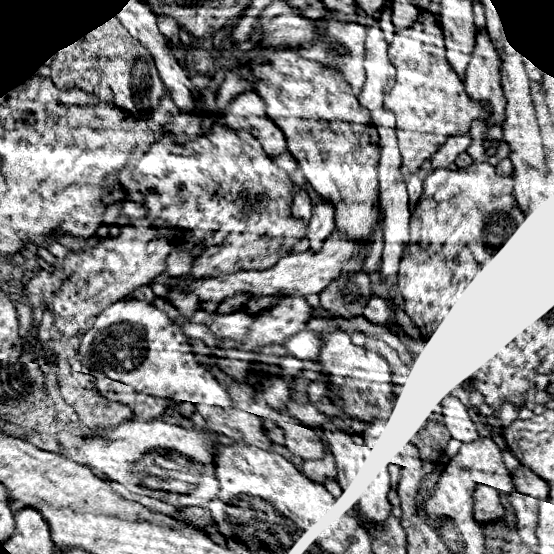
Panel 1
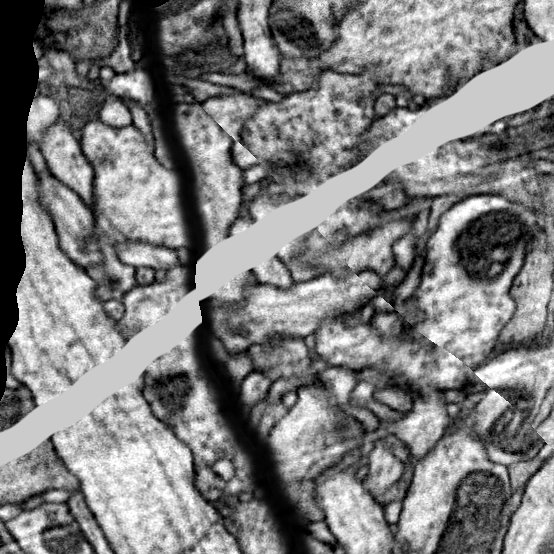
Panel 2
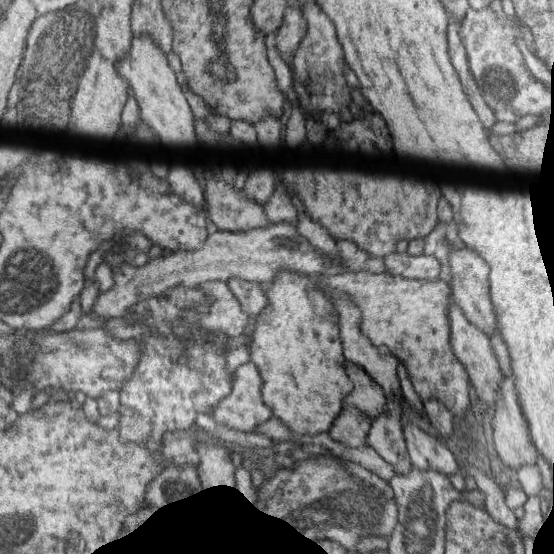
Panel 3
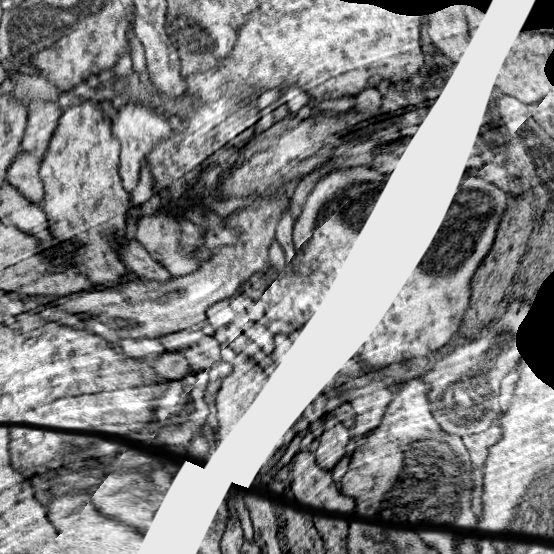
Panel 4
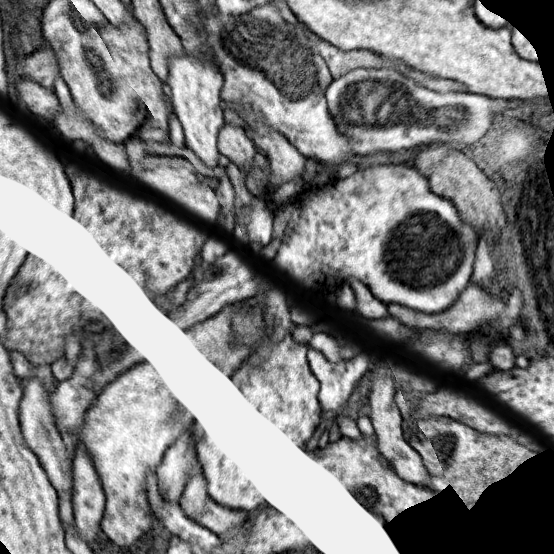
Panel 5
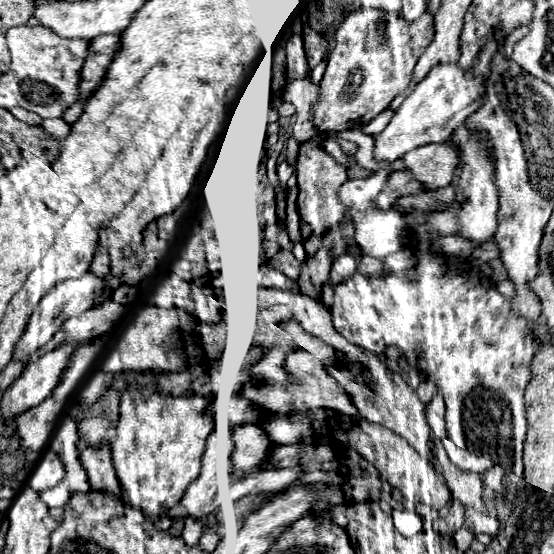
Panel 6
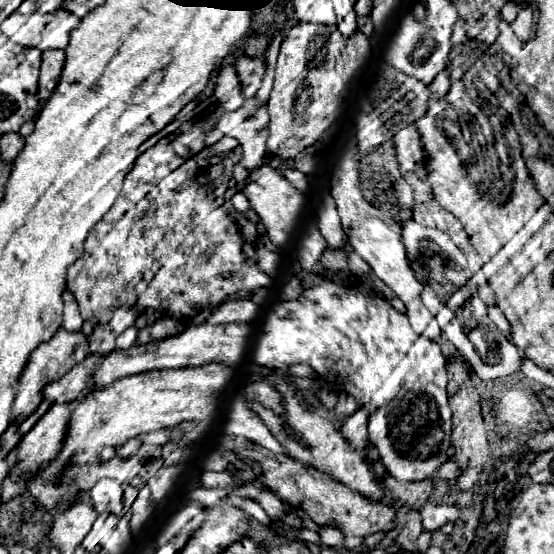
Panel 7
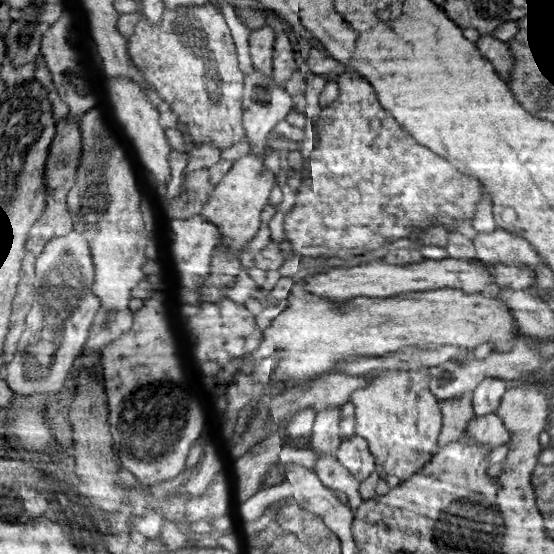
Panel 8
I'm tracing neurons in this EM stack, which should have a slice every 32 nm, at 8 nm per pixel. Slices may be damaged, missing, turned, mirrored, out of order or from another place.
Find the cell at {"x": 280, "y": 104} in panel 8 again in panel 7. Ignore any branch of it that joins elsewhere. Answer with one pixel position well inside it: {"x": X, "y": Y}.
{"x": 248, "y": 124}

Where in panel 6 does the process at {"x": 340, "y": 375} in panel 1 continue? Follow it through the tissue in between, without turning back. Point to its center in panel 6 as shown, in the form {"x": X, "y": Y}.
{"x": 318, "y": 177}

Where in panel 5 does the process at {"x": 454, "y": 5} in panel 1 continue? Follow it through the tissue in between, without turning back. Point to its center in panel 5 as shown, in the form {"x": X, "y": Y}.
{"x": 88, "y": 498}

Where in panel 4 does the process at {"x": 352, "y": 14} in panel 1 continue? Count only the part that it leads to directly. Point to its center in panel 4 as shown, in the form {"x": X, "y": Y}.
{"x": 9, "y": 119}

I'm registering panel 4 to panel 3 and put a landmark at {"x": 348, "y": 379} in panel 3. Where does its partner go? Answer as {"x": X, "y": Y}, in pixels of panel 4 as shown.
{"x": 42, "y": 184}

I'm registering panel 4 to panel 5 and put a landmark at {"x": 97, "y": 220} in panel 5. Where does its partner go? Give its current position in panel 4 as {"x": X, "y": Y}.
{"x": 16, "y": 415}

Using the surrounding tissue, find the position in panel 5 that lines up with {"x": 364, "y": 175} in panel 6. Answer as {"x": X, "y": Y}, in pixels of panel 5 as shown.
{"x": 216, "y": 182}

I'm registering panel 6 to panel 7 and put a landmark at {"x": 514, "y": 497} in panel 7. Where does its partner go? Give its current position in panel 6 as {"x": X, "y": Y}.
{"x": 549, "y": 525}

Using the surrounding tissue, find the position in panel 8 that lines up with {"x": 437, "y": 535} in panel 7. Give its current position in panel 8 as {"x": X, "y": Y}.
{"x": 148, "y": 545}

